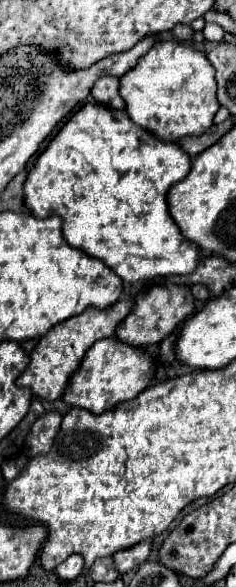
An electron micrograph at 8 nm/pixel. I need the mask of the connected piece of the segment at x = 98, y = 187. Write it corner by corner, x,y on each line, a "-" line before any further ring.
85,103
77,113
71,115
71,119
59,129
59,133
49,141
49,145
45,147
45,151
37,157
35,165
29,169
27,179
23,183
23,195
25,195
25,205
31,211
31,215
35,215
39,219
45,219
45,217
51,217
55,213
55,215
59,215
63,219
63,237
65,237
67,243
71,243
71,247
83,251
85,255
89,255
93,259
103,261
125,283
143,283
143,281
155,279
155,277
193,273
193,269
199,263
199,249
181,235
179,227
175,225
175,221
171,219
169,209
167,209
167,191
169,191
169,187
173,183
185,179
185,175
189,173
189,169
191,169
191,157
187,153
183,153
183,149
177,143
165,143
165,141
159,141
157,137
151,137
151,133
145,131
145,129
141,129
141,127
137,127
127,117
125,111
115,111
115,109
103,107
99,103

